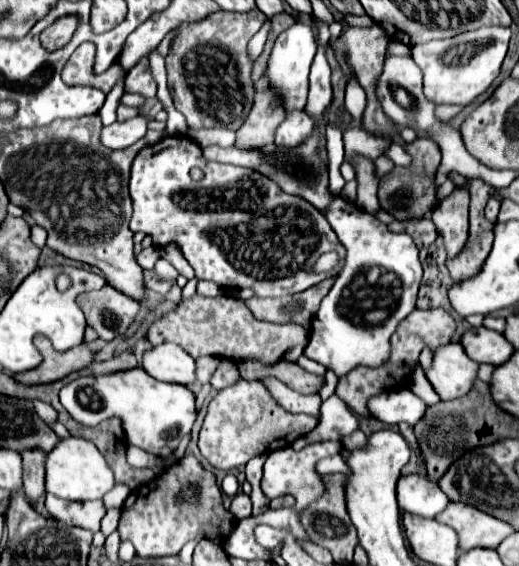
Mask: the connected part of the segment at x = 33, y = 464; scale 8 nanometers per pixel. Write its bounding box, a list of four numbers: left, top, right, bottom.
[21,448,45,502]

